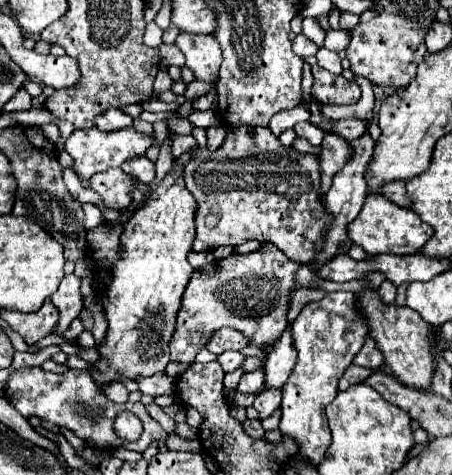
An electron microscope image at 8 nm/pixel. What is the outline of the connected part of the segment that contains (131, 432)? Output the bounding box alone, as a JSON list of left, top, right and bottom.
[114,413,142,441]

